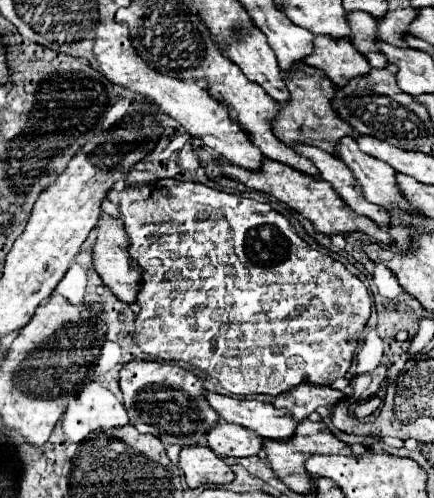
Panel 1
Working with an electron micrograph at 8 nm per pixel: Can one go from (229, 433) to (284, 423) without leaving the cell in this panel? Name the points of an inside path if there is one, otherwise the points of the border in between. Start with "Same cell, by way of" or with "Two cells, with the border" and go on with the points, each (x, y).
Two cells, with the border (221, 421), (239, 424), (244, 428), (248, 428), (248, 430), (260, 436), (263, 440)

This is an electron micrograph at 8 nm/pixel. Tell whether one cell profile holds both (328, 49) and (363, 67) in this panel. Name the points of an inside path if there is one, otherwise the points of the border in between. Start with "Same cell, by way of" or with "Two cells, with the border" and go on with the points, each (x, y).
Same cell, by way of (347, 49)

